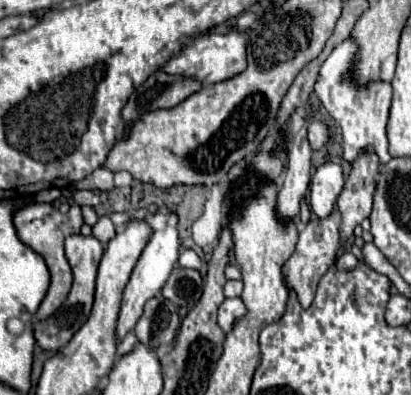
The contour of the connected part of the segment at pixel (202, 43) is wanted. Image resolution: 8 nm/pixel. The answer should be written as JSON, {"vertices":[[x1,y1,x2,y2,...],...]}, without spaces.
{"vertices":[[231,27,231,33,227,33,227,35,211,33,211,35,199,37,195,41,191,41,189,45,185,45,185,49,177,57,167,61,161,69,167,75,181,75,181,77,187,77,187,79,197,79,203,85,213,85,213,83,227,81,227,79,235,77,237,73,241,73,247,65,247,61,245,61,247,39,249,39,249,35,247,33,237,33,235,27]]}

